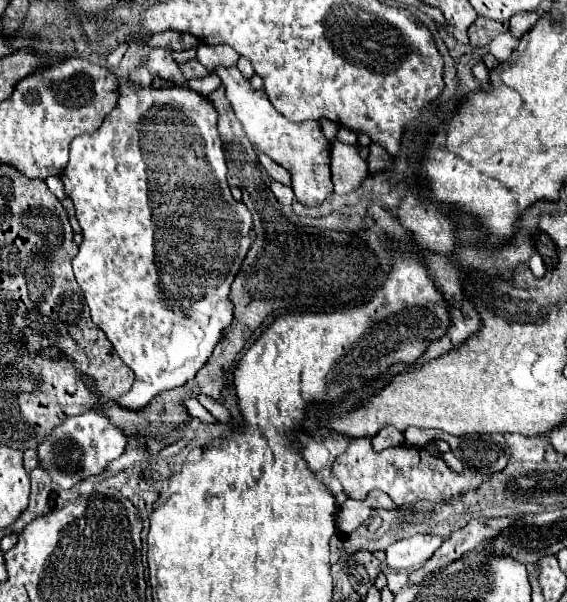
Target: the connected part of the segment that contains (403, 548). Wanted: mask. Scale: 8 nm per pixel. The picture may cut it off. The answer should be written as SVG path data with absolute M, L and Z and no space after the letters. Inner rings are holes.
M414 535L396 541L386 549L386 565L394 569L416 569L424 565L440 545L442 537L438 535Z

